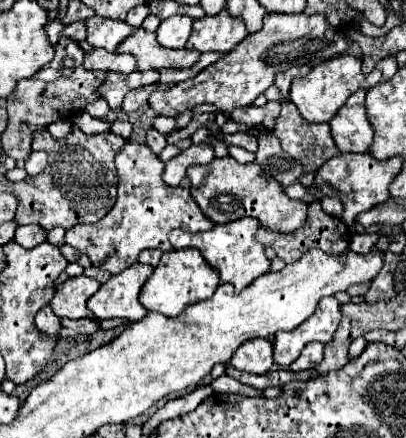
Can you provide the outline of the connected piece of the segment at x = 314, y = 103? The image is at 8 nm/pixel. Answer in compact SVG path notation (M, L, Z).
M340 55L316 65L306 77L294 79L290 89L290 101L298 107L300 115L312 123L328 123L336 111L346 103L346 99L360 88L370 89L366 75L360 71L362 61L354 55Z

